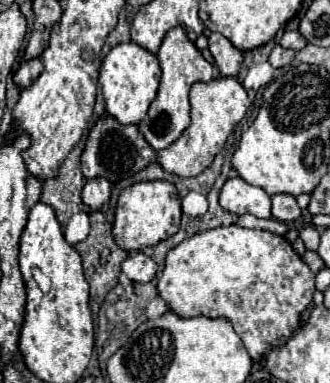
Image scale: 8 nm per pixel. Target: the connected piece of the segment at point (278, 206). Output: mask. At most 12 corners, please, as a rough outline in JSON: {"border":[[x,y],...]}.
{"border":[[275,194],[271,214],[279,222],[301,216],[291,194]]}

